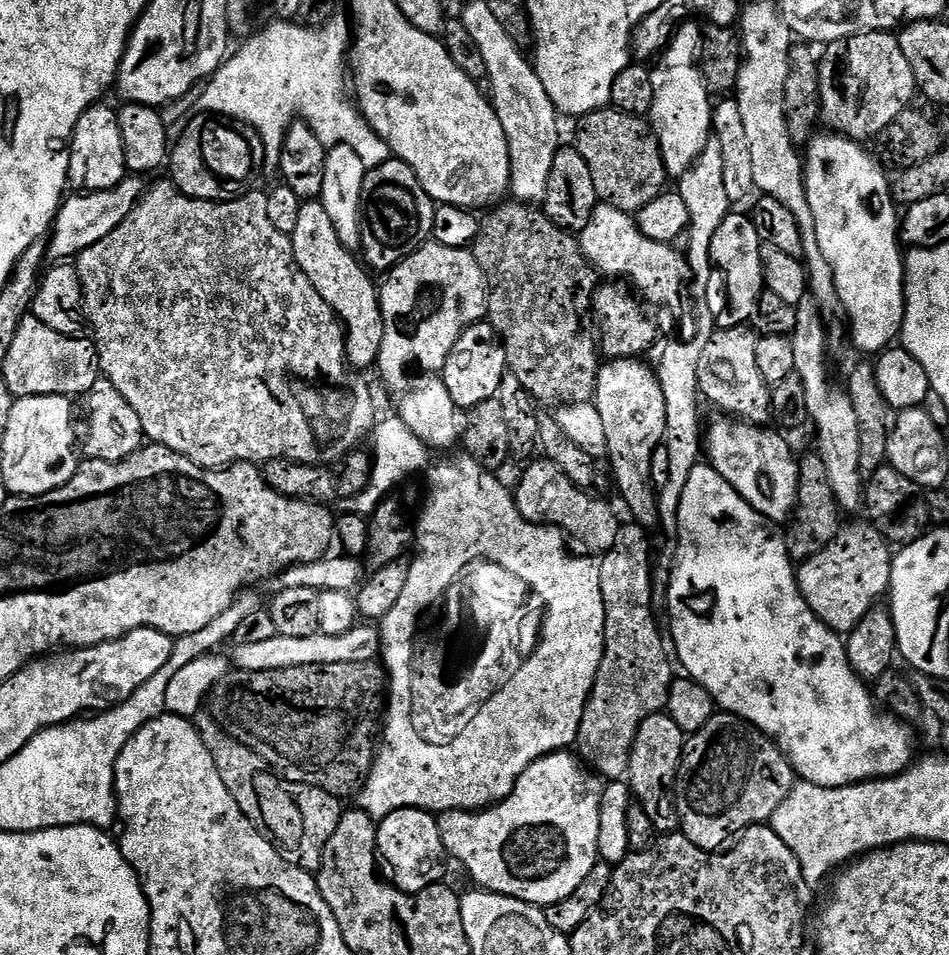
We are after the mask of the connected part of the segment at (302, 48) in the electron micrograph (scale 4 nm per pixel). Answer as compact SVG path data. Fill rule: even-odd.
M281 19L275 23L257 36L249 35L249 40L225 59L203 85L204 93L196 100L200 107L197 109L204 114L229 116L231 120L249 124L262 138L264 168L268 170L279 169L282 142L297 118L308 124L326 146L350 146L362 158L366 170L393 159L388 143L365 122L350 95L346 83L349 29L309 28L300 22Z

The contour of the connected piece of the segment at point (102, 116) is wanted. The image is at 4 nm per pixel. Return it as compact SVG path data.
M97 102L85 110L72 132L72 143L68 149L68 182L80 194L110 190L118 186L118 182L122 182L126 175L122 130L118 126L117 109L107 108L106 105L107 103Z

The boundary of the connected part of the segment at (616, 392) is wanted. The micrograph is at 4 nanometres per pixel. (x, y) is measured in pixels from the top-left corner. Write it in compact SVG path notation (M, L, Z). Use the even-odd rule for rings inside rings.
M612 358L601 363L600 371L596 374L596 394L594 403L602 418L602 427L606 429L608 455L606 464L612 467L612 476L616 479L616 488L628 507L633 521L646 529L652 530L660 524L660 515L656 506L658 489L650 474L650 458L656 448L661 447L666 434L666 398L662 394L660 379L651 367L644 365L640 358Z

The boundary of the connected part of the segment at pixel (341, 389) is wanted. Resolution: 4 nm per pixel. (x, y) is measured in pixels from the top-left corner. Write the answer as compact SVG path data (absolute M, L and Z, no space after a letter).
M164 178L157 184L149 183L145 187L144 192L140 196L140 201L134 206L134 210L130 210L130 214L126 214L126 218L114 230L110 230L110 234L106 234L106 238L102 238L102 242L94 242L94 246L84 248L79 256L75 257L74 263L78 270L78 278L82 282L82 290L84 291L84 307L88 313L88 323L90 325L91 335L94 337L96 345L96 355L98 357L98 368L102 373L103 379L109 380L118 390L118 394L122 394L122 398L126 398L126 402L130 402L130 406L134 406L134 410L138 414L138 419L142 421L142 430L145 437L151 443L162 444L165 448L174 450L178 454L182 454L186 458L190 458L190 462L194 462L200 468L227 468L229 464L243 464L245 462L263 465L266 460L274 458L286 458L287 460L297 460L300 464L319 464L331 466L344 459L349 452L357 447L356 444L364 435L367 437L373 431L373 427L378 420L376 414L376 404L372 401L372 392L368 389L368 384L363 380L359 371L353 370L346 366L346 357L344 355L344 330L340 323L340 318L336 311L326 302L326 298L322 298L322 294L318 294L318 290L314 290L314 286L306 278L306 274L298 266L298 262L294 258L294 250L292 249L292 238L286 234L282 234L278 230L274 230L270 218L266 215L266 195L263 191L249 190L230 200L195 200L186 194L182 194L176 189L176 185L171 179Z

